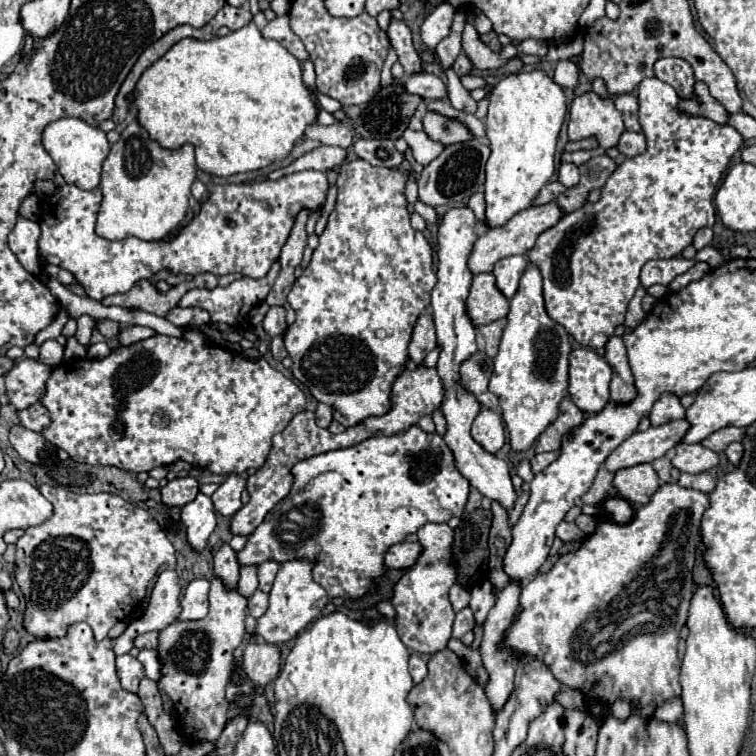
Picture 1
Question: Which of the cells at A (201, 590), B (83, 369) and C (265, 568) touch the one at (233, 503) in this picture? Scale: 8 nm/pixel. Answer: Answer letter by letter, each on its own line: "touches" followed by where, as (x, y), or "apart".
A: apart
B: touches (236, 473)
C: apart

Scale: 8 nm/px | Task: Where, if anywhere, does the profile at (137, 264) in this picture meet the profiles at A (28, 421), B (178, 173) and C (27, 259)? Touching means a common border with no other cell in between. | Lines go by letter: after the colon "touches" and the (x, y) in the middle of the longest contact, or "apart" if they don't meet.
A: apart
B: touches (125, 236)
C: touches (37, 239)

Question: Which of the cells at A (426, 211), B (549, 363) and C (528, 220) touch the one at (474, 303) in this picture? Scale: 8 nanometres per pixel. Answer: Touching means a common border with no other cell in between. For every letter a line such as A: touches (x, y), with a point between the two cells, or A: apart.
A: apart
B: touches (509, 308)
C: touches (483, 272)

